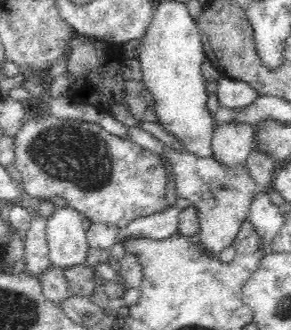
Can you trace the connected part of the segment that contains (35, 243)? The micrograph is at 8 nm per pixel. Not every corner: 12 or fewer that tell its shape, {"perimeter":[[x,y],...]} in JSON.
{"perimeter":[[31,216],[23,271],[37,277],[51,265],[47,218]]}

